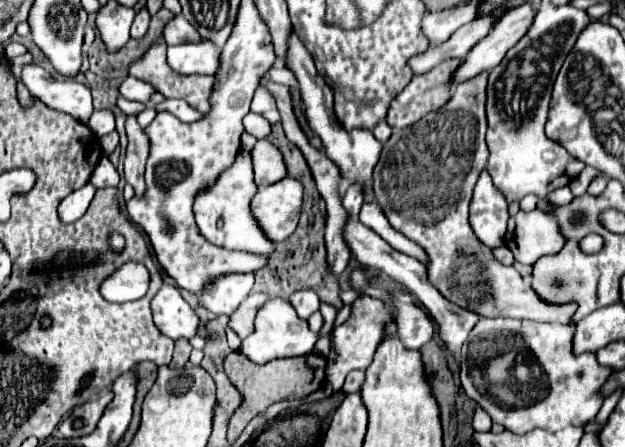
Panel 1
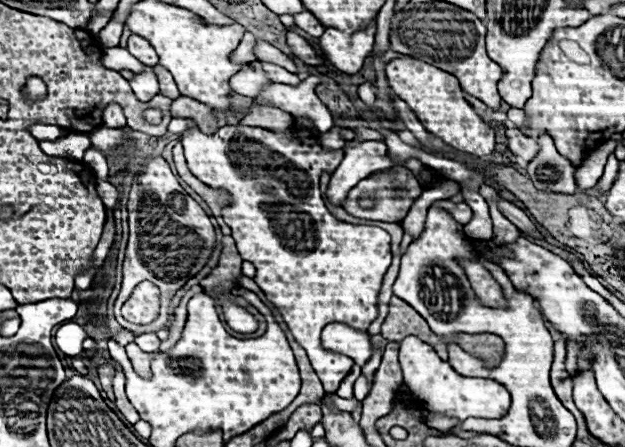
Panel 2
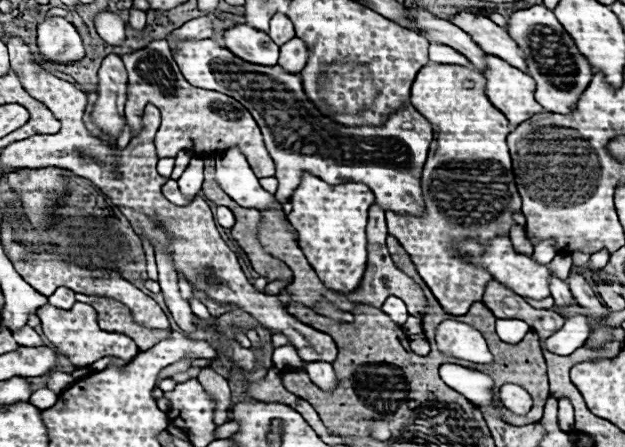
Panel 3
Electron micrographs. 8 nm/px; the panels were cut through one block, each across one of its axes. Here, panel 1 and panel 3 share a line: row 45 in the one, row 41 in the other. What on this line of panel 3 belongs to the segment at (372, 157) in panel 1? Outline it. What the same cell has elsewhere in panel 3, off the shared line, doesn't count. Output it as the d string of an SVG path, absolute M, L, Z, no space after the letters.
M292 38L290 42L286 42L280 48L278 66L282 66L282 70L286 70L290 74L298 74L304 68L306 60L308 60L308 50L300 38Z

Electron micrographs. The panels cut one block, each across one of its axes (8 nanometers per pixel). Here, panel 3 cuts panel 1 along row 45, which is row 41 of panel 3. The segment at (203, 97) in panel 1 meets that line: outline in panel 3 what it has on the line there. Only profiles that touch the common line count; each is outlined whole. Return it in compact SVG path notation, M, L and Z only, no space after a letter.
M154 40L146 48L122 56L128 70L128 98L126 120L132 130L132 138L142 132L142 114L146 104L156 104L162 112L162 124L154 138L158 158L176 158L180 150L204 156L206 152L218 156L230 148L238 148L258 178L272 176L276 172L274 160L264 148L262 134L252 114L234 98L192 86L178 70L166 40Z

